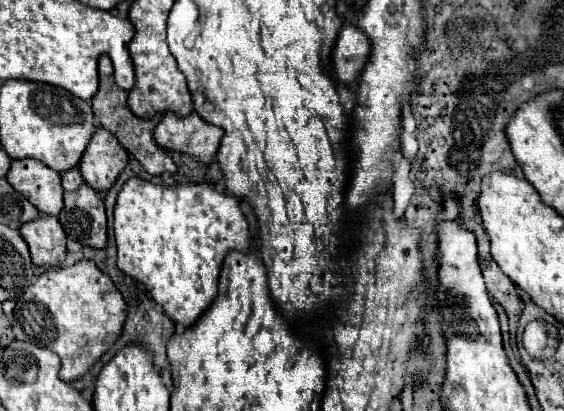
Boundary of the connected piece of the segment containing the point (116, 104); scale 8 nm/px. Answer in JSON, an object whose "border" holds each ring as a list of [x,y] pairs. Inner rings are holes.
{"border":[[[103,54],[99,58],[99,90],[97,94],[93,96],[91,100],[91,106],[93,106],[93,112],[95,112],[95,118],[101,126],[105,126],[107,130],[111,130],[119,144],[123,144],[123,148],[135,156],[141,166],[149,172],[149,174],[163,174],[163,172],[175,172],[177,166],[173,164],[171,156],[167,154],[165,148],[161,148],[155,140],[153,140],[153,126],[161,120],[161,114],[155,114],[151,120],[143,120],[143,118],[137,118],[129,108],[127,108],[127,92],[119,90],[115,80],[113,80],[113,64],[109,60],[107,54]]]}

